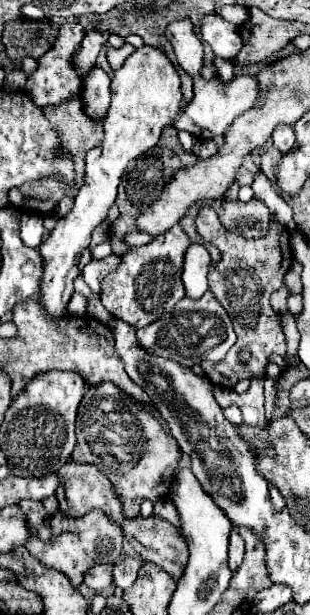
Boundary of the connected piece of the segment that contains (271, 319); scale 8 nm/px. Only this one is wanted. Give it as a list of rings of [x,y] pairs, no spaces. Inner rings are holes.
[[[203,207],[199,211],[197,231],[203,239],[213,243],[221,251],[219,261],[209,268],[208,284],[211,293],[217,297],[217,301],[227,309],[227,313],[233,321],[235,333],[237,333],[237,343],[231,347],[231,351],[225,355],[223,361],[219,361],[219,363],[207,361],[207,363],[201,363],[201,367],[203,367],[205,375],[211,379],[211,383],[225,387],[225,389],[233,389],[241,379],[265,377],[271,355],[285,357],[287,343],[285,343],[285,335],[281,331],[281,317],[269,305],[269,295],[283,285],[283,277],[293,263],[293,255],[291,255],[291,247],[289,247],[289,233],[281,223],[271,221],[267,235],[263,235],[261,239],[243,239],[241,235],[229,233],[221,225],[217,213],[211,207]],[[243,347],[247,347],[251,351],[251,361],[247,365],[239,365],[239,361],[237,361],[237,351]]]

